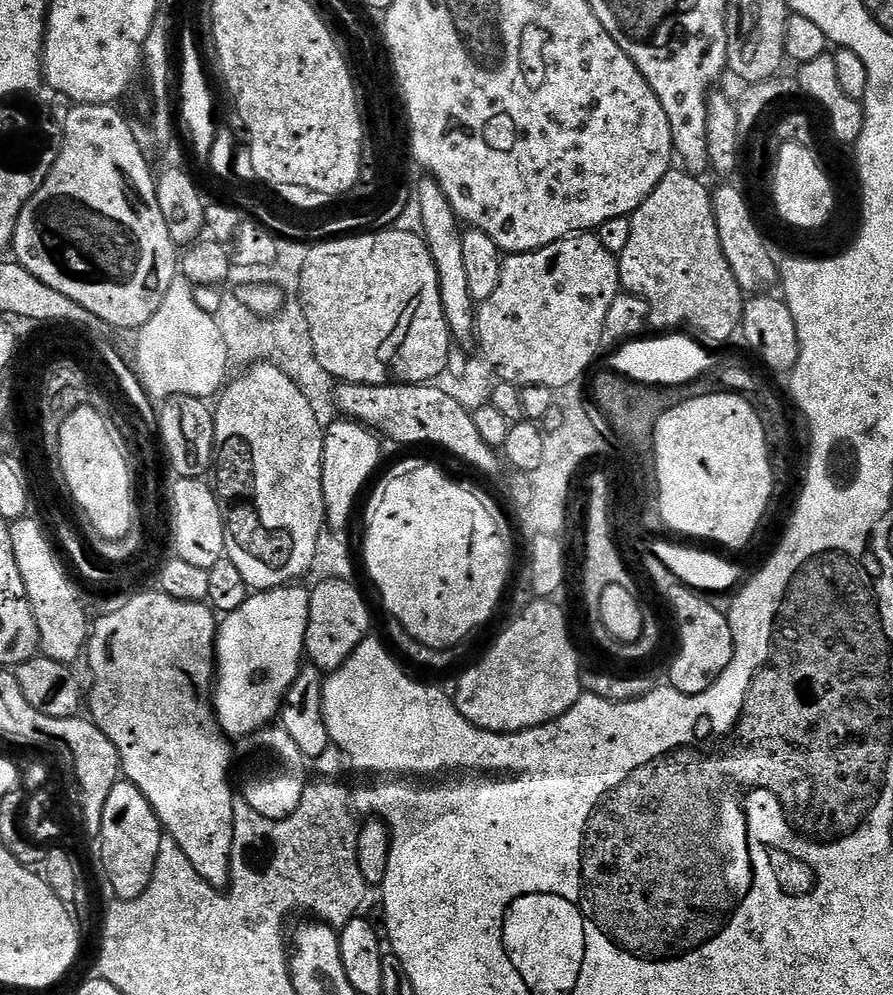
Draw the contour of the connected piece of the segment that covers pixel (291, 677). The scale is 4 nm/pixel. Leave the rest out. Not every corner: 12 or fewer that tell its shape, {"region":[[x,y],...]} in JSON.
{"region":[[310,592],[249,595],[219,621],[225,737],[279,717],[306,660]]}

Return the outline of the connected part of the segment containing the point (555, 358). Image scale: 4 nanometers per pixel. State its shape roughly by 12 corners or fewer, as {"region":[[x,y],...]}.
{"region":[[582,232],[503,257],[475,339],[517,388],[602,352],[618,256]]}

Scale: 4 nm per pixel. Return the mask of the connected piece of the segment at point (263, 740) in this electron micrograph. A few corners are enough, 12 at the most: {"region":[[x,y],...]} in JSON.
{"region":[[281,726],[238,784],[265,818],[285,820],[306,783],[306,759]]}

